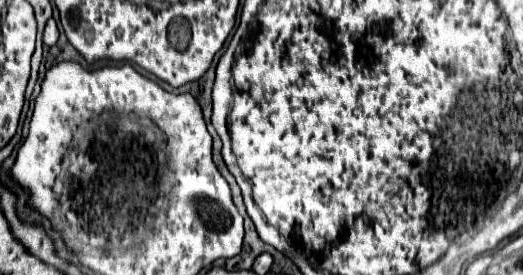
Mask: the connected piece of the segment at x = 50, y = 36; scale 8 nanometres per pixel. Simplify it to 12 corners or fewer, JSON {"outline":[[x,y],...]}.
{"outline":[[55,20],[47,22],[43,42],[55,46],[59,30]]}

